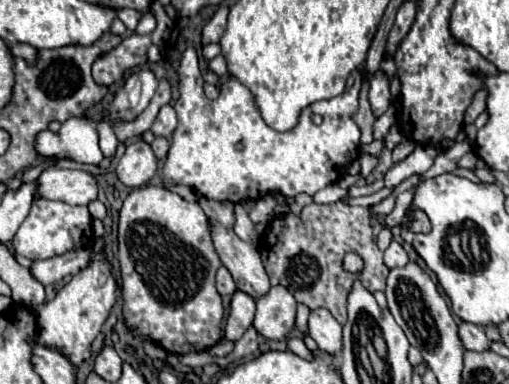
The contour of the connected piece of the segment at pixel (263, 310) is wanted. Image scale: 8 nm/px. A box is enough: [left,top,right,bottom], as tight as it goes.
[253,286,297,340]

